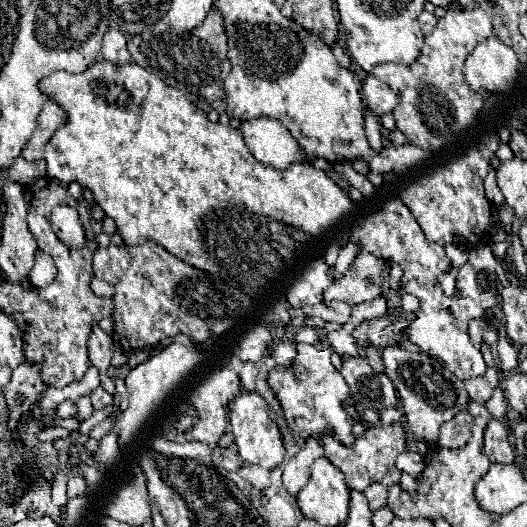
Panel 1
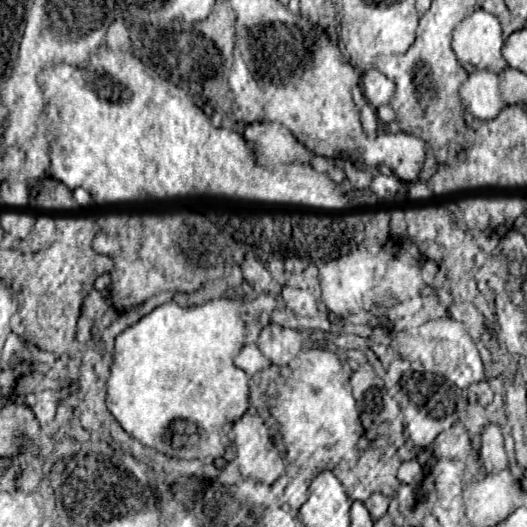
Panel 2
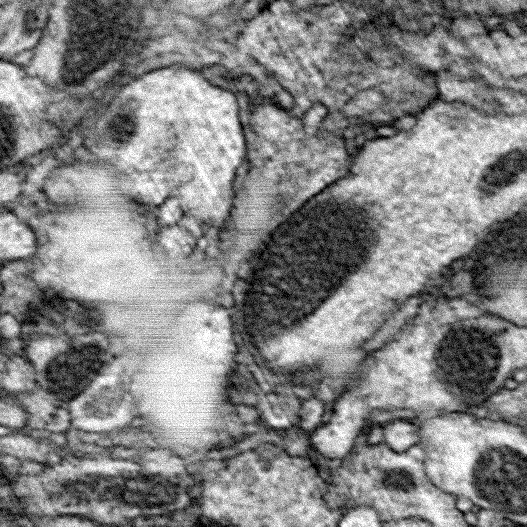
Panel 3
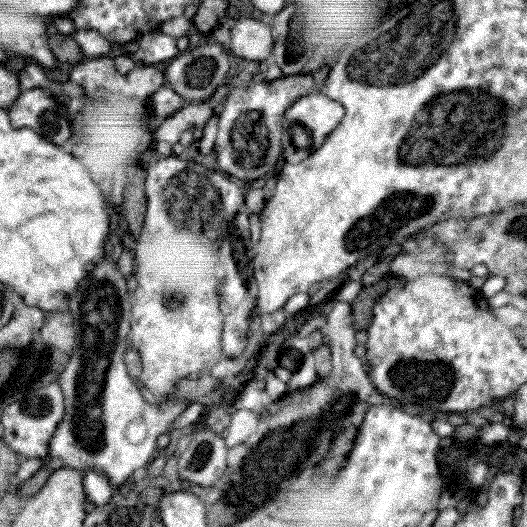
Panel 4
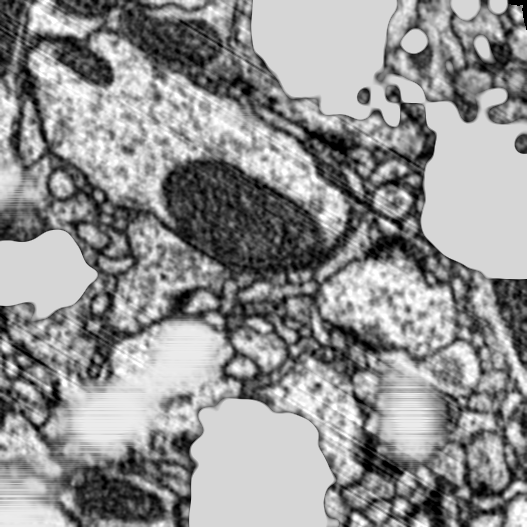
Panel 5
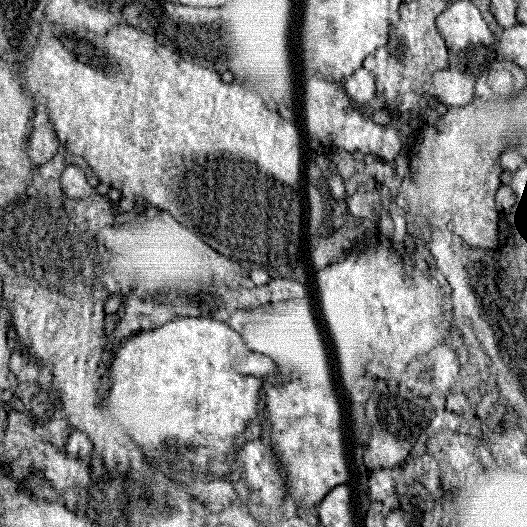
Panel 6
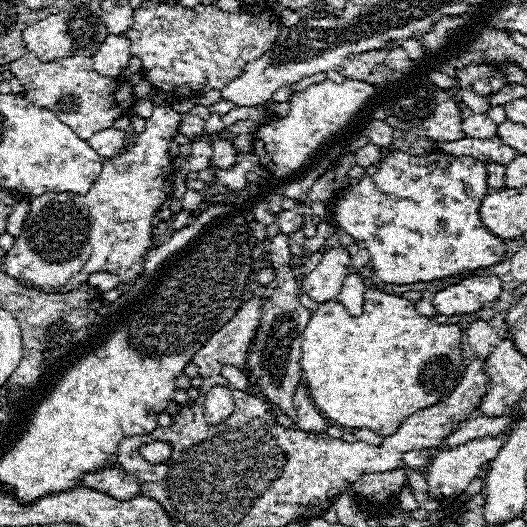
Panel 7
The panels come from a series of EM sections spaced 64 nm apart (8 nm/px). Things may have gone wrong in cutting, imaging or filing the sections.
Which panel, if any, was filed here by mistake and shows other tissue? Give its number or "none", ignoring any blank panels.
4

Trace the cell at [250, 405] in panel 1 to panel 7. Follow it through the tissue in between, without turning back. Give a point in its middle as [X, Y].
[467, 296]

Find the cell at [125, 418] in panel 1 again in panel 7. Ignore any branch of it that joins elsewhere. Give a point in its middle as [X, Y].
[372, 370]

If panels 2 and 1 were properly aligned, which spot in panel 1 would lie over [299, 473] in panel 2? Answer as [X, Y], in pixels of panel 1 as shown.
[296, 459]

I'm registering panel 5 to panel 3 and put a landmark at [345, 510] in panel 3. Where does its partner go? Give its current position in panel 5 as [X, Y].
[468, 104]

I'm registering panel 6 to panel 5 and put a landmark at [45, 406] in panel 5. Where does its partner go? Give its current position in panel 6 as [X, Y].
[51, 405]

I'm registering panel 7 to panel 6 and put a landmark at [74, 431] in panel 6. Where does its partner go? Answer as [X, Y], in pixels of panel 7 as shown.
[405, 462]

